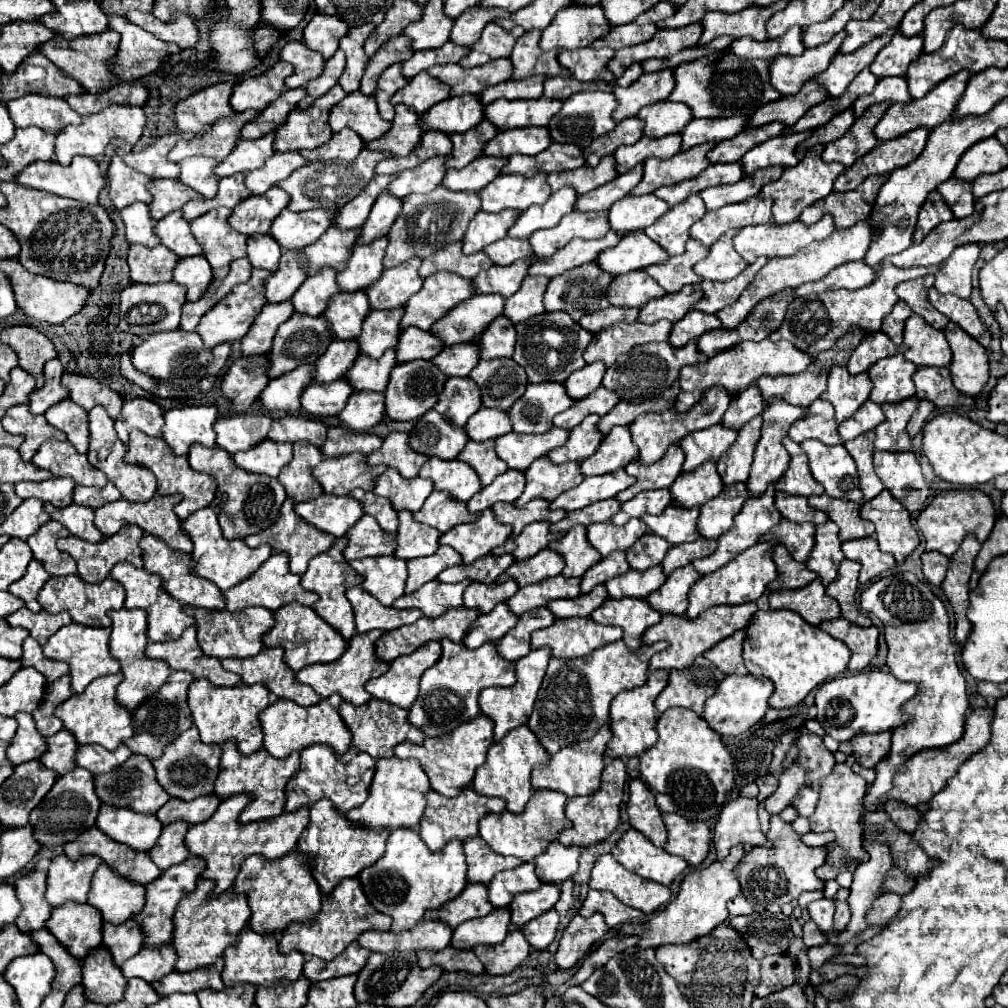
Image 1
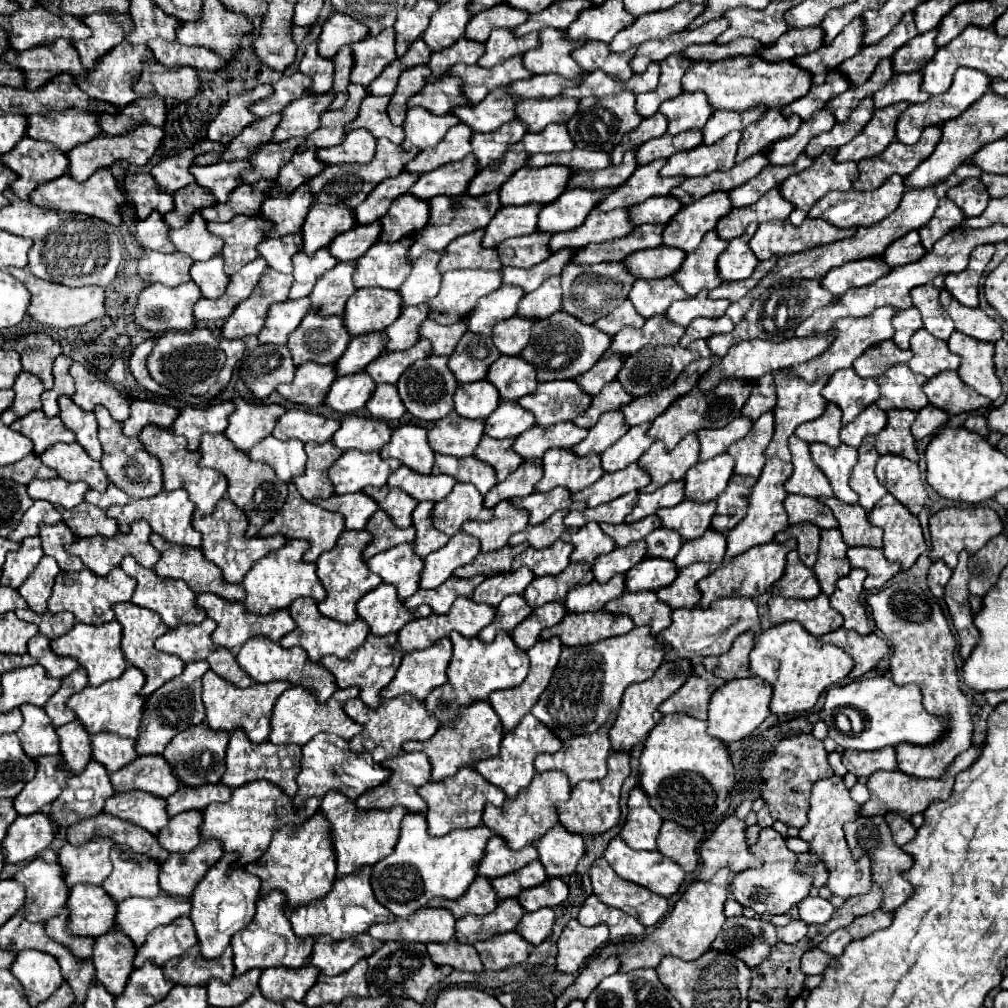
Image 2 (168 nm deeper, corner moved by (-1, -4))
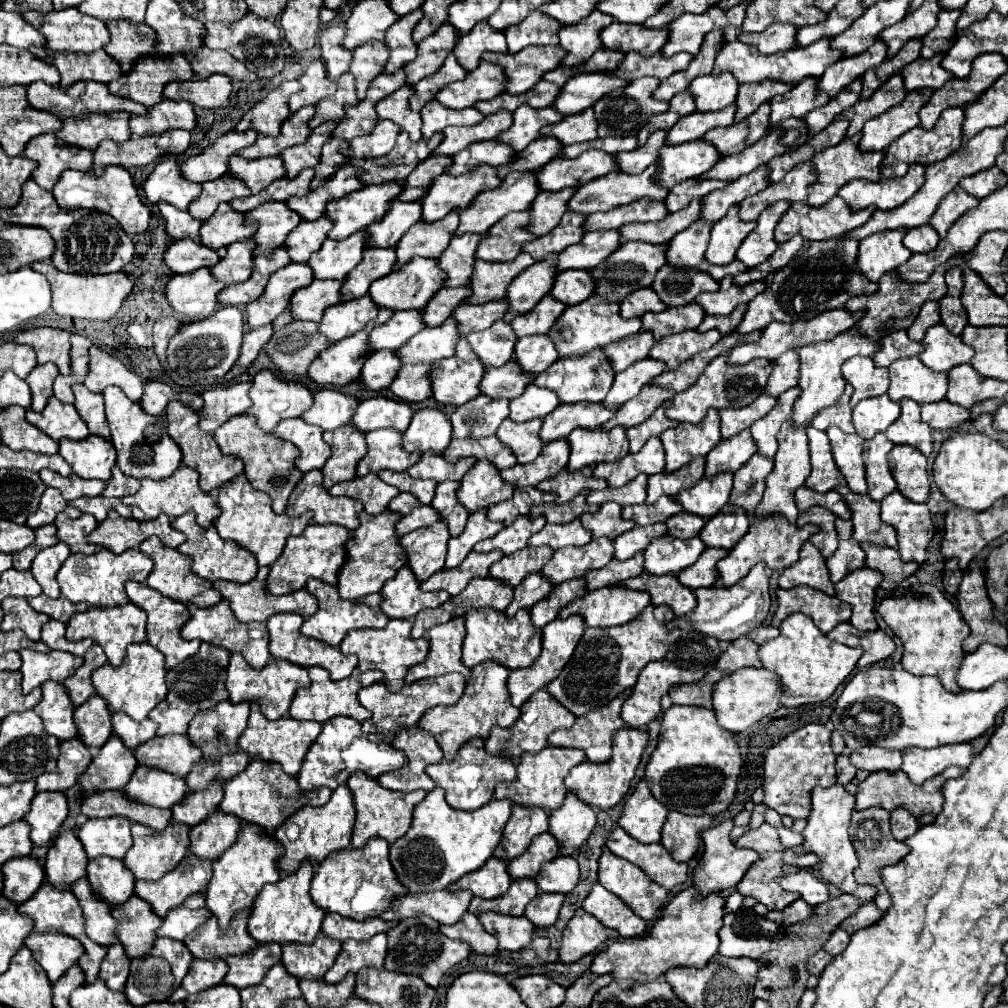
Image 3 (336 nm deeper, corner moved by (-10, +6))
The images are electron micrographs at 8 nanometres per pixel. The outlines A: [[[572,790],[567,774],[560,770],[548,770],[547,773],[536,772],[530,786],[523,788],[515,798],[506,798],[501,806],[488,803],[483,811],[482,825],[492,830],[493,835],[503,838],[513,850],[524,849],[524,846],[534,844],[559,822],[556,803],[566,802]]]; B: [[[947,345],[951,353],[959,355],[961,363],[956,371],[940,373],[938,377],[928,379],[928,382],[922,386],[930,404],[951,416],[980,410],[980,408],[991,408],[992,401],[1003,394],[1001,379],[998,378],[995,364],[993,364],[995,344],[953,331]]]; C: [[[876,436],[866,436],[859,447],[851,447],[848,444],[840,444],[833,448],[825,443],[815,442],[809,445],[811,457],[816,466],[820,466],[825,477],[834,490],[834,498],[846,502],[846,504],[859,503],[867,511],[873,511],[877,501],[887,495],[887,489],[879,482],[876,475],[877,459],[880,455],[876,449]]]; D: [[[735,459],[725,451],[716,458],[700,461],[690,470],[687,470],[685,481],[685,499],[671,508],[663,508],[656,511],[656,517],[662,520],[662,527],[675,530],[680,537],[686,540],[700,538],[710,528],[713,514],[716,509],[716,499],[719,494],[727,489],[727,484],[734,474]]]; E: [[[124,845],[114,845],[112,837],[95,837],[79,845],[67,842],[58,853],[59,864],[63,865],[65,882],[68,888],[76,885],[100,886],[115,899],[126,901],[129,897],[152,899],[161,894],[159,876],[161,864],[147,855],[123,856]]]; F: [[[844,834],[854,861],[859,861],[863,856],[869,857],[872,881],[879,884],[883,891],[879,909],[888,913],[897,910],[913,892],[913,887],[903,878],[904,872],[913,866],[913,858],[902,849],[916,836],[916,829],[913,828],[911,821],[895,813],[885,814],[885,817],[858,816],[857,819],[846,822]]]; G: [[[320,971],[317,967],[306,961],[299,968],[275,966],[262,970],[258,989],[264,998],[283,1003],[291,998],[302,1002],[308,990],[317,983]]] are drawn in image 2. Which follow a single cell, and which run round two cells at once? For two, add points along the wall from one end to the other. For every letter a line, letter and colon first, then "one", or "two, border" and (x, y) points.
A: one
B: two, border (956, 370), (964, 383), (970, 385), (991, 401)
C: two, border (857, 447), (857, 458), (852, 466), (848, 485), (857, 495), (858, 502)
D: two, border (685, 499), (695, 501), (713, 499), (715, 501)
E: two, border (114, 845), (109, 850), (111, 871), (102, 884)
F: two, border (884, 817), (883, 819), (890, 830), (893, 843), (901, 847)
G: one

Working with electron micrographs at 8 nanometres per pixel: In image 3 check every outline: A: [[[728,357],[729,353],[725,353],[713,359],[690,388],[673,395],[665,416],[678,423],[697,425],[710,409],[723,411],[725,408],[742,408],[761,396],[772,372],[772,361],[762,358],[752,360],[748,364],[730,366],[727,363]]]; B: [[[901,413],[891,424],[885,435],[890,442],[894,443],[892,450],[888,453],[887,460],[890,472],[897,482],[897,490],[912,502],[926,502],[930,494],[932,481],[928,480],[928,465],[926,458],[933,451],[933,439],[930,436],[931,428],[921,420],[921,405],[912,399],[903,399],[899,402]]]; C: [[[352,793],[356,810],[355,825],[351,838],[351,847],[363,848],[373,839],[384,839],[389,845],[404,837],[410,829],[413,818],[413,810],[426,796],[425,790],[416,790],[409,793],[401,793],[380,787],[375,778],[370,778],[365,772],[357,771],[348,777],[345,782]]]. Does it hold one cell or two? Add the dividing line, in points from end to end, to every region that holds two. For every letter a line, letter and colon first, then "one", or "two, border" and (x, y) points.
A: one
B: two, border (894, 445), (908, 444), (927, 456)
C: one

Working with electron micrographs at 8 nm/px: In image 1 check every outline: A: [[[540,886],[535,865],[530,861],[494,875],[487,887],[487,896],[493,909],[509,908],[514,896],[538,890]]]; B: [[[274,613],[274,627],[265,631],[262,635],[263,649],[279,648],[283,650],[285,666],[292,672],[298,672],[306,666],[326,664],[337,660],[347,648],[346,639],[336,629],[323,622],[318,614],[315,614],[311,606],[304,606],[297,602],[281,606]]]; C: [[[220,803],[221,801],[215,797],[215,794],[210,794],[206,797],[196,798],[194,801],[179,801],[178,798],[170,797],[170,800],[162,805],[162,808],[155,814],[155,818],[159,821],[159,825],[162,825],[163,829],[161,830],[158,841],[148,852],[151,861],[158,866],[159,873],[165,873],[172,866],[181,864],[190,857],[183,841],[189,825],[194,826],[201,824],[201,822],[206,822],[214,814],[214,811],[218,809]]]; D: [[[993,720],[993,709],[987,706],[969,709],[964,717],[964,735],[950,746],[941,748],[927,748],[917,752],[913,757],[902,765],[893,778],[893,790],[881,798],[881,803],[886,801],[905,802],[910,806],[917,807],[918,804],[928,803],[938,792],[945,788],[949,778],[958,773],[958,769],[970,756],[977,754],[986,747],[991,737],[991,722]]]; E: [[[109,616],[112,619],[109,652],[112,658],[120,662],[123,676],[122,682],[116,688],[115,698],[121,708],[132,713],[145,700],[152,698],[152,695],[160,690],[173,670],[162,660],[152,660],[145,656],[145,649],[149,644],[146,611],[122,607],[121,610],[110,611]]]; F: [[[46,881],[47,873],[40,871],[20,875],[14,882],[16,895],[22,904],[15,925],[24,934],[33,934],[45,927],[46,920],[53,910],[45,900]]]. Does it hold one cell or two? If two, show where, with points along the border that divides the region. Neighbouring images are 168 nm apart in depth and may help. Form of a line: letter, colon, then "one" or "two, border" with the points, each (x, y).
A: one
B: one
C: two, border (188, 825), (183, 820), (179, 820), (166, 824), (163, 827)
D: one
E: one
F: one

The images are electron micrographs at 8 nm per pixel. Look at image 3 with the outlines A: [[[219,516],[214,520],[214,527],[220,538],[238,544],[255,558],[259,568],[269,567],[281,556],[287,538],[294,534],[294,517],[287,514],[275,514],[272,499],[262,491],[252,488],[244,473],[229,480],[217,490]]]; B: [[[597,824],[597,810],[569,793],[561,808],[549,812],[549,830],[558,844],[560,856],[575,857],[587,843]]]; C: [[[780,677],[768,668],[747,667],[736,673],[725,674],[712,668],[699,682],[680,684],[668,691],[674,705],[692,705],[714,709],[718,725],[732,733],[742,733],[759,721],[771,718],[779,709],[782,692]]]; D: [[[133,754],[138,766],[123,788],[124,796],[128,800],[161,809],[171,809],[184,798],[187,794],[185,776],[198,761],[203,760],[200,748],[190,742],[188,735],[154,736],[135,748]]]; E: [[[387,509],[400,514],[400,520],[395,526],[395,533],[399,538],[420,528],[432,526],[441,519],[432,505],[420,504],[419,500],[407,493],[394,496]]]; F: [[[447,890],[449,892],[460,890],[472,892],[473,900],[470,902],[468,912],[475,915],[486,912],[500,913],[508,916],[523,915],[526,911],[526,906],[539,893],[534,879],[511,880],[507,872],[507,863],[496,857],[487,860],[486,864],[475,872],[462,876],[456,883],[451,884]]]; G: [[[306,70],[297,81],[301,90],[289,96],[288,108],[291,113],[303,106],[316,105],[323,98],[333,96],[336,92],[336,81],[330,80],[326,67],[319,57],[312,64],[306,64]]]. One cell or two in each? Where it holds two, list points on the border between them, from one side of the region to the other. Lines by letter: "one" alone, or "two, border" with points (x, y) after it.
A: one
B: one
C: two, border (726, 674), (713, 686), (711, 694), (713, 708)
D: two, border (138, 766), (155, 767), (184, 778)
E: one
F: two, border (512, 880), (507, 889), (496, 897), (490, 899), (479, 896), (473, 897)
G: one

